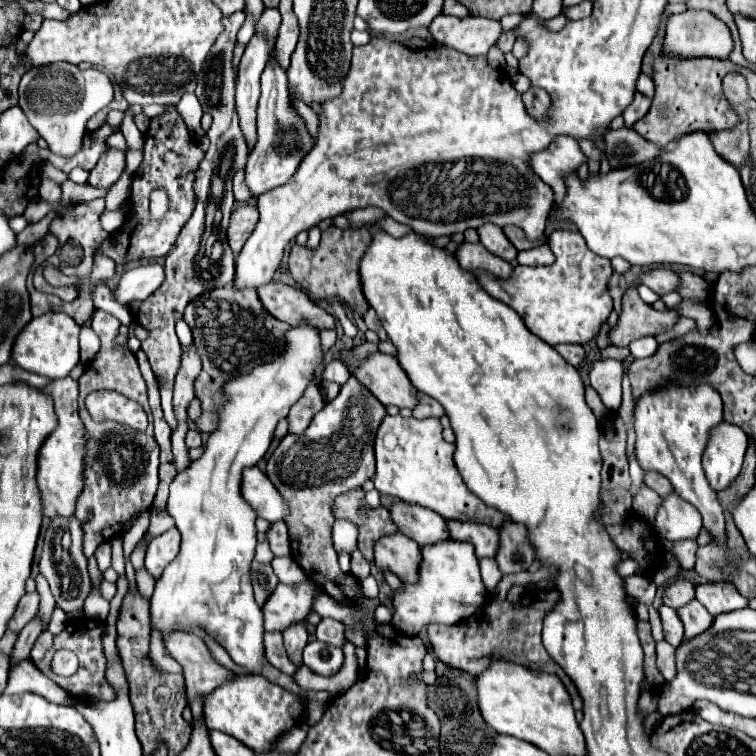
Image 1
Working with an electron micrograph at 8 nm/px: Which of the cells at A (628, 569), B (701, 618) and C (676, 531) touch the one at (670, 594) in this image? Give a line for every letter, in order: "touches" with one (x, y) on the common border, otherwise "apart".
A: apart
B: touches (686, 604)
C: apart

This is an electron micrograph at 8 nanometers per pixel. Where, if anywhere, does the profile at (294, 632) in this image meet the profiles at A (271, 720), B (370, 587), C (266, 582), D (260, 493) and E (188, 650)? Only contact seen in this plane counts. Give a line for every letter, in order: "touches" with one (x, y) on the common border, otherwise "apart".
A: apart
B: apart
C: apart
D: apart
E: apart

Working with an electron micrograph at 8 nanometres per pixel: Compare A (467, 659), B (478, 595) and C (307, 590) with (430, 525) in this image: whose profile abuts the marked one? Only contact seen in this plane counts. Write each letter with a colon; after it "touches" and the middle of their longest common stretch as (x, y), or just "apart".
A: apart
B: touches (435, 543)
C: apart

